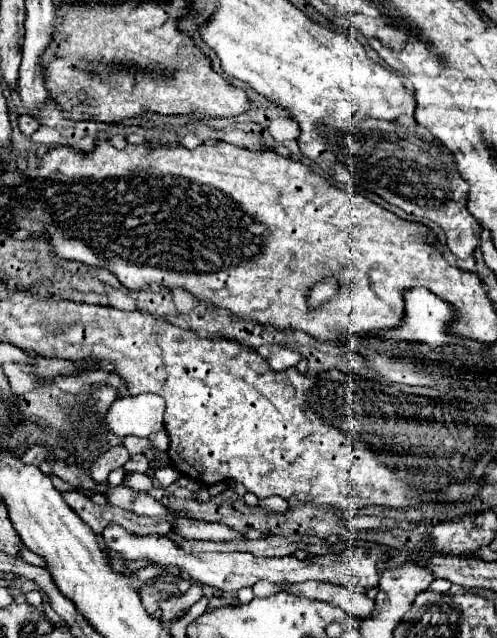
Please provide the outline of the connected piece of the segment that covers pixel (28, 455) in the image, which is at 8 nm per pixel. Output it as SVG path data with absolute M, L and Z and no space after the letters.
M33 446L28 449L22 456L21 460L23 463L39 466L43 460L51 454L46 448L38 448L40 446Z

